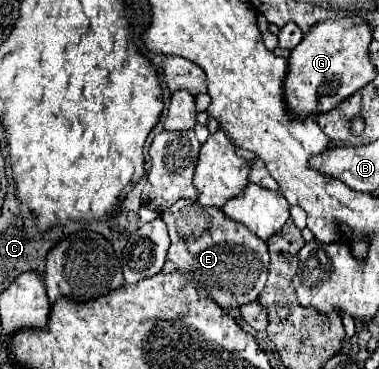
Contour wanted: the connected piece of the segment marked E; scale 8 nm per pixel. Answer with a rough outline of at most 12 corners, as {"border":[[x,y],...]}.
{"border":[[220,208],[162,212],[168,260],[224,310],[260,296],[268,248]]}

